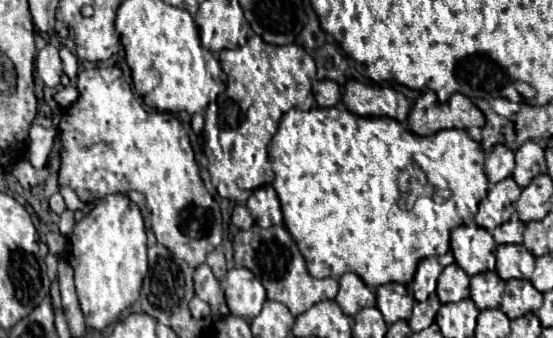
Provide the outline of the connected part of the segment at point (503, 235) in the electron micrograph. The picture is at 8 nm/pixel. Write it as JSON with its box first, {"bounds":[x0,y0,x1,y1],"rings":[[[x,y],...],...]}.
{"bounds":[493,220,525,244],"rings":[[[509,220],[493,230],[493,238],[497,244],[521,244],[523,232],[525,232],[525,224],[521,220]]]}

